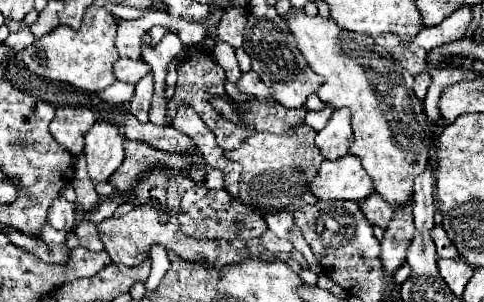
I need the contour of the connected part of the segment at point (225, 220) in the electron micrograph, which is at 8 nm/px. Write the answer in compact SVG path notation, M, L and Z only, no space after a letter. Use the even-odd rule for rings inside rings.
M193 187L189 189L183 199L181 199L181 209L177 213L179 227L183 235L195 237L195 239L251 239L251 237L261 237L263 231L267 229L265 219L261 217L259 211L251 209L237 197L233 197L229 191L211 191L207 187Z

